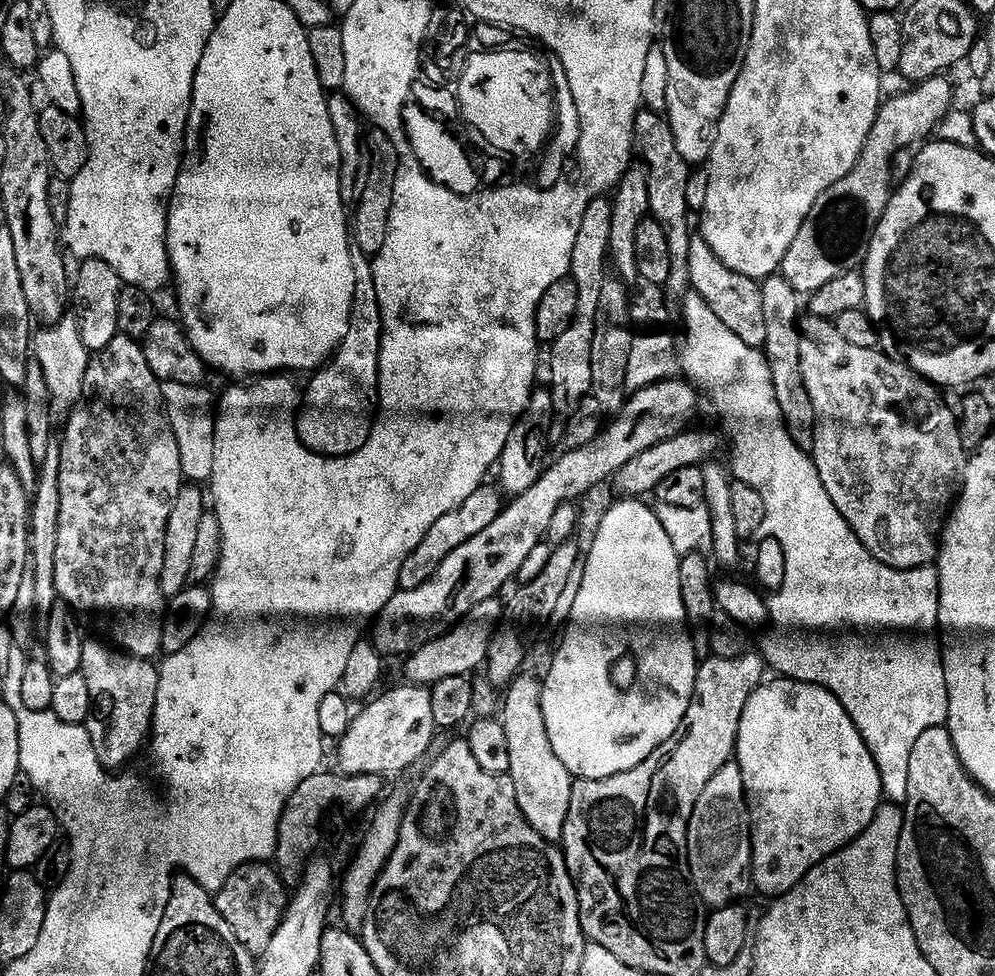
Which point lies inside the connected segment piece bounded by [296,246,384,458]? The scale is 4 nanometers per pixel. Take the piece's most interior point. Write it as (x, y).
(337, 414)

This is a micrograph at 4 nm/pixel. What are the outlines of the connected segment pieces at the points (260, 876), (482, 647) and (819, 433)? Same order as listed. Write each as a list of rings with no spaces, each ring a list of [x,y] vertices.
[[[257,862],[243,864],[238,870],[234,870],[226,886],[215,893],[214,903],[218,914],[222,914],[226,922],[230,922],[234,938],[238,938],[238,942],[242,942],[242,946],[253,957],[263,956],[266,946],[270,946],[270,938],[274,938],[274,930],[278,930],[284,920],[284,909],[290,899],[289,893],[284,893],[284,887],[286,884],[281,873],[271,863]]]
[[[496,598],[474,606],[474,610],[470,610],[470,614],[459,624],[455,624],[449,632],[426,642],[403,661],[403,664],[405,663],[403,679],[417,686],[431,686],[442,682],[442,678],[471,677],[477,670],[483,669],[492,636],[496,633],[496,625],[504,616],[504,609],[505,605]]]
[[[808,314],[803,317],[799,332],[802,377],[805,379],[805,388],[810,394],[810,402],[813,404],[816,415],[814,444],[810,455],[812,461],[816,463],[818,478],[822,478],[822,486],[826,486],[826,494],[830,494],[830,502],[834,502],[838,514],[846,518],[850,530],[854,530],[862,546],[866,546],[866,550],[870,550],[870,554],[886,566],[891,568],[929,567],[937,559],[944,526],[960,495],[960,489],[964,487],[964,472],[968,468],[970,459],[969,453],[965,452],[962,446],[957,413],[946,410],[946,402],[938,391],[937,385],[929,384],[907,364],[876,348],[861,350],[859,346],[850,346],[850,342],[838,338],[838,330],[833,321]]]

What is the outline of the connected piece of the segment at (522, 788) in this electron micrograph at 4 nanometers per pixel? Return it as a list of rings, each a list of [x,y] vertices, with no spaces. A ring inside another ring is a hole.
[[[521,674],[507,685],[502,700],[502,723],[506,730],[506,742],[510,746],[510,770],[508,775],[514,782],[514,794],[518,794],[518,806],[542,834],[542,838],[553,842],[563,841],[566,818],[570,814],[570,794],[574,777],[562,766],[562,758],[554,754],[550,746],[550,734],[546,734],[546,722],[542,718],[542,684],[527,674]]]

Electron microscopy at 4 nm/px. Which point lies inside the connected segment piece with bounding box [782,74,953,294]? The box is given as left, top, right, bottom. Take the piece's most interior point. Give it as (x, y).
(834, 240)

